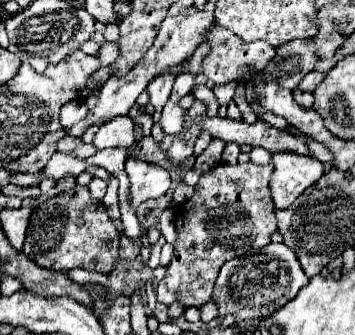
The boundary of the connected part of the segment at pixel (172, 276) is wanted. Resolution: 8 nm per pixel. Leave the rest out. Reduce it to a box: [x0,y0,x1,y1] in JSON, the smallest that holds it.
[157,164,277,306]

